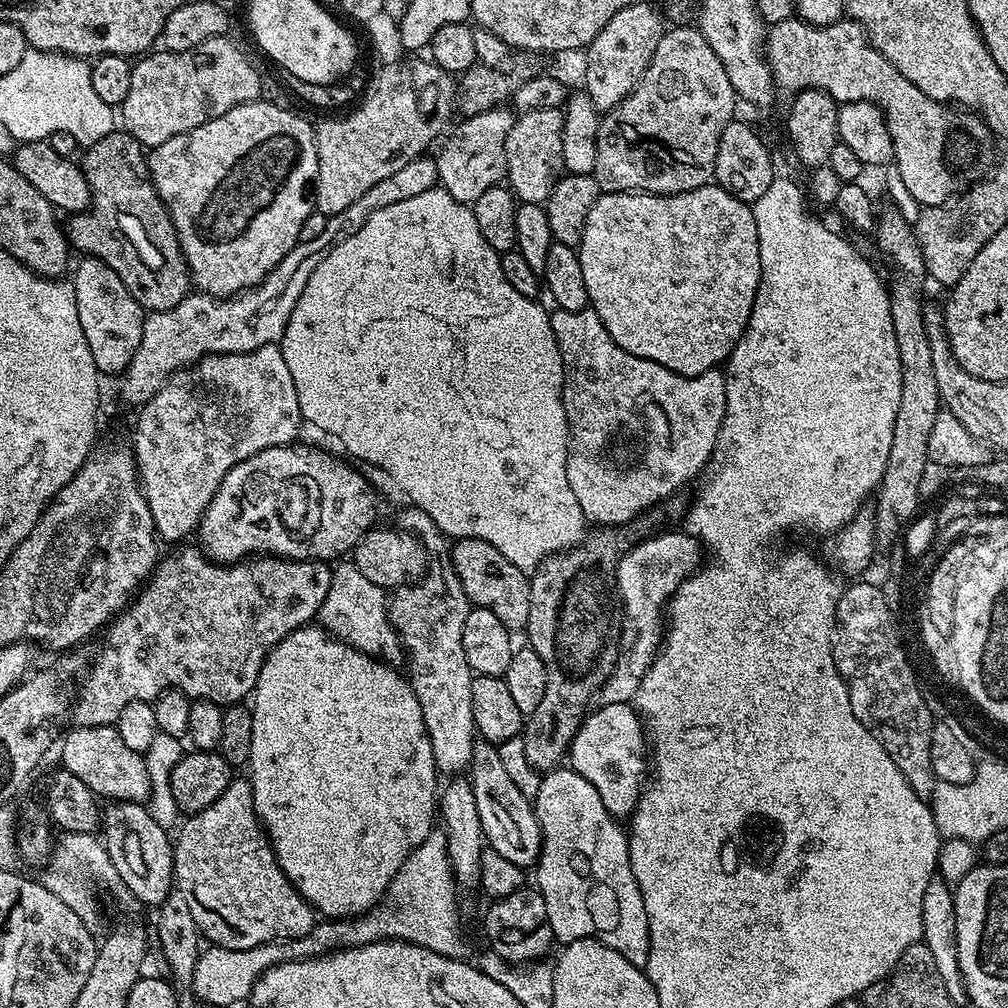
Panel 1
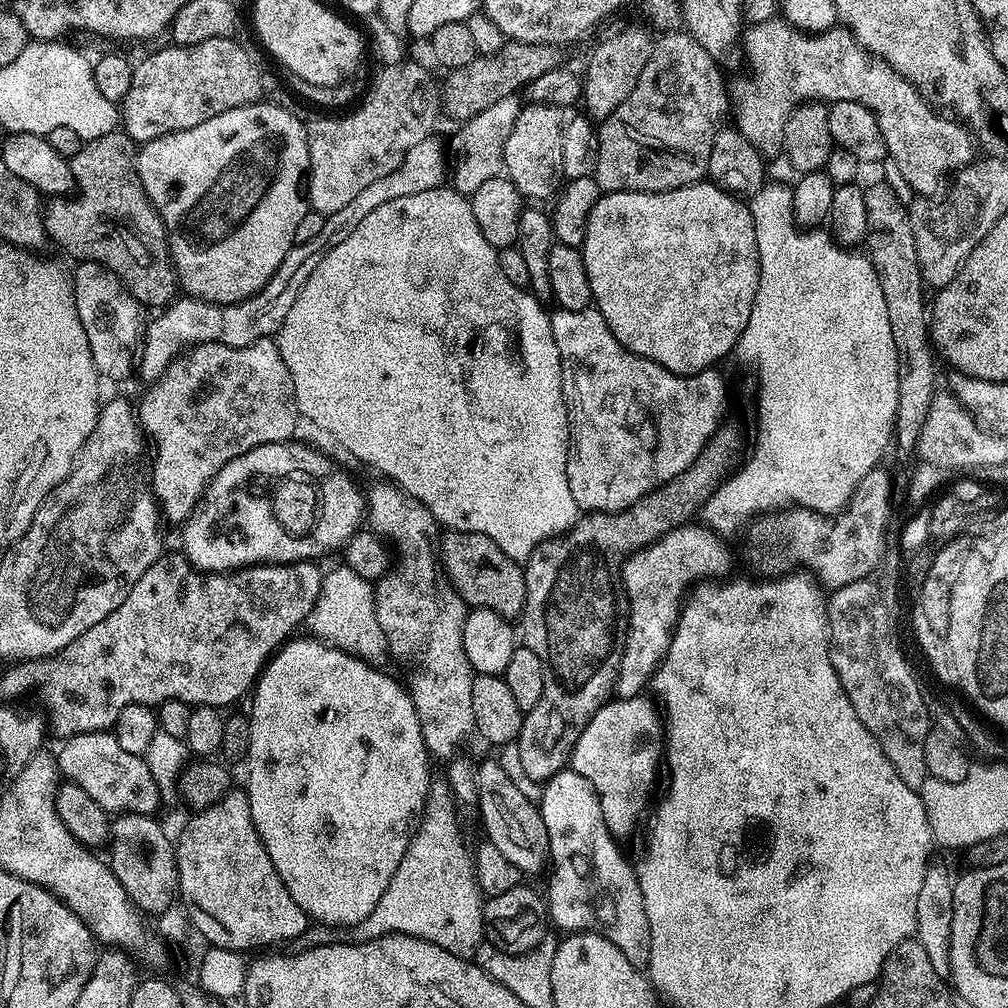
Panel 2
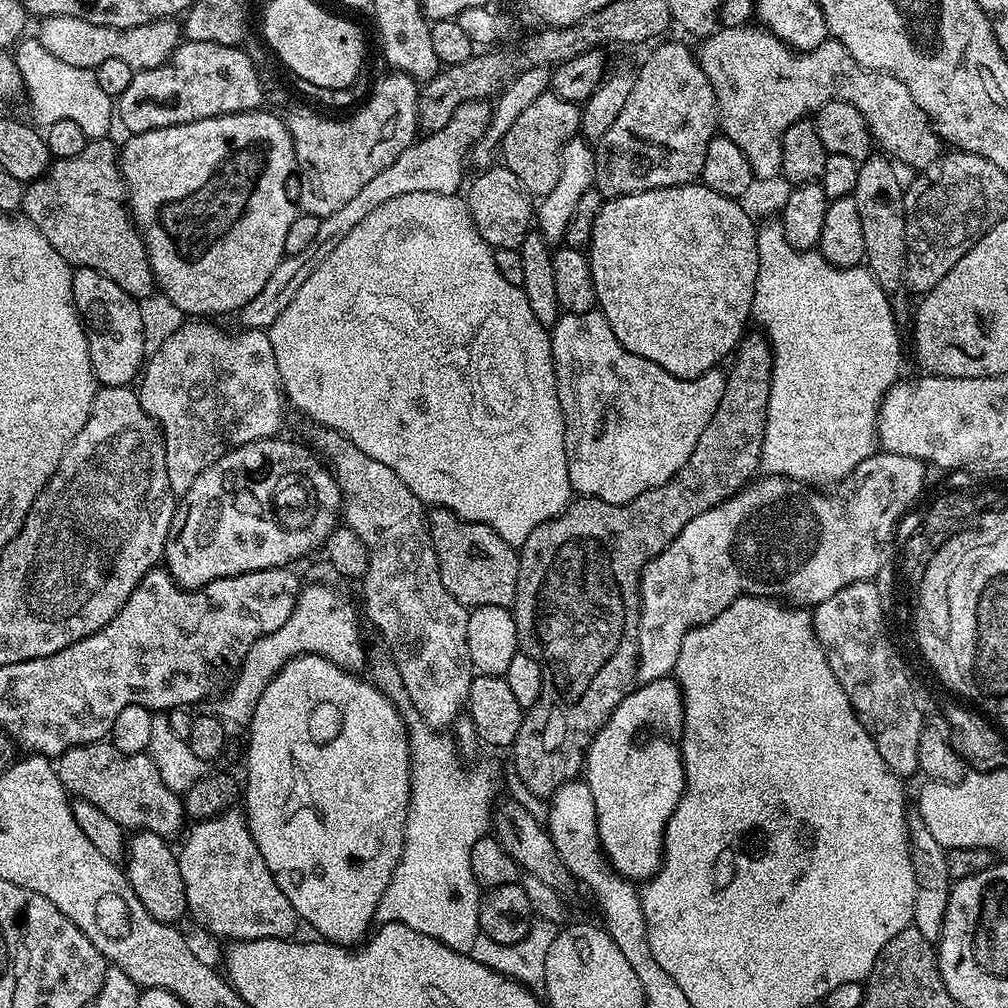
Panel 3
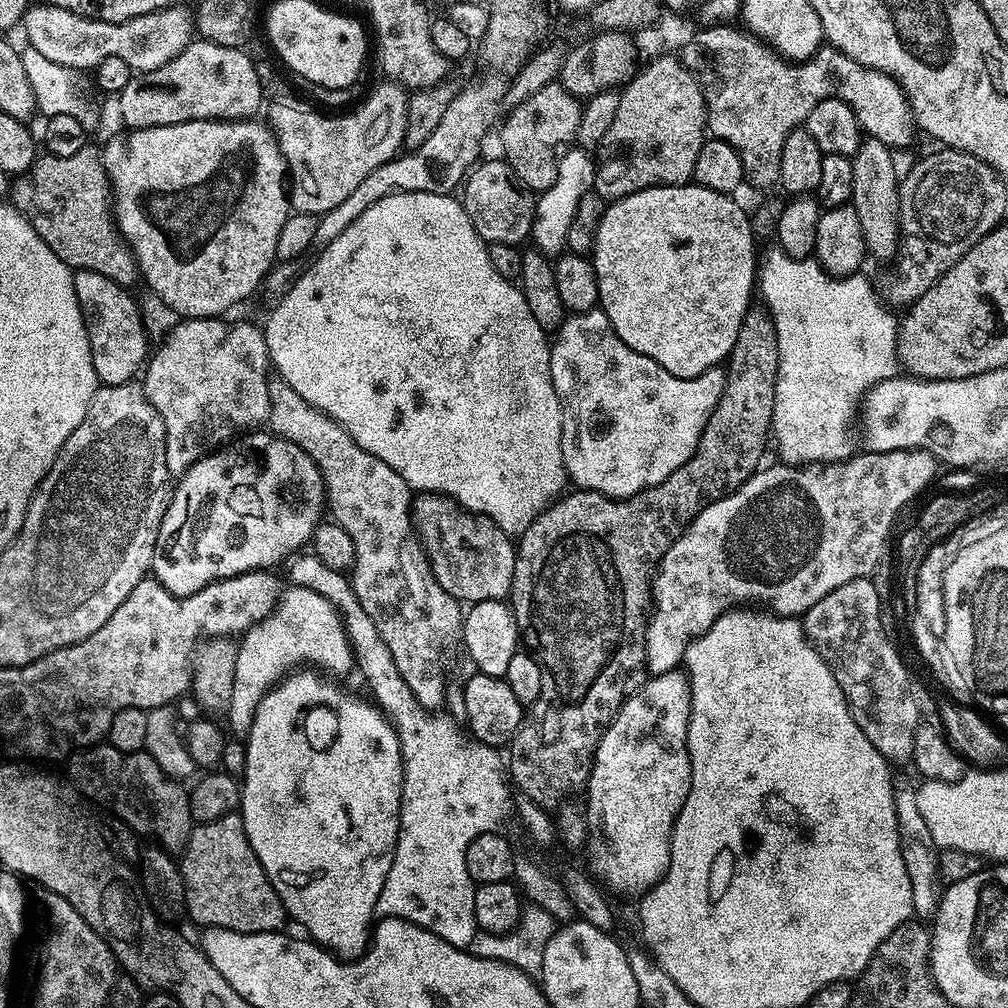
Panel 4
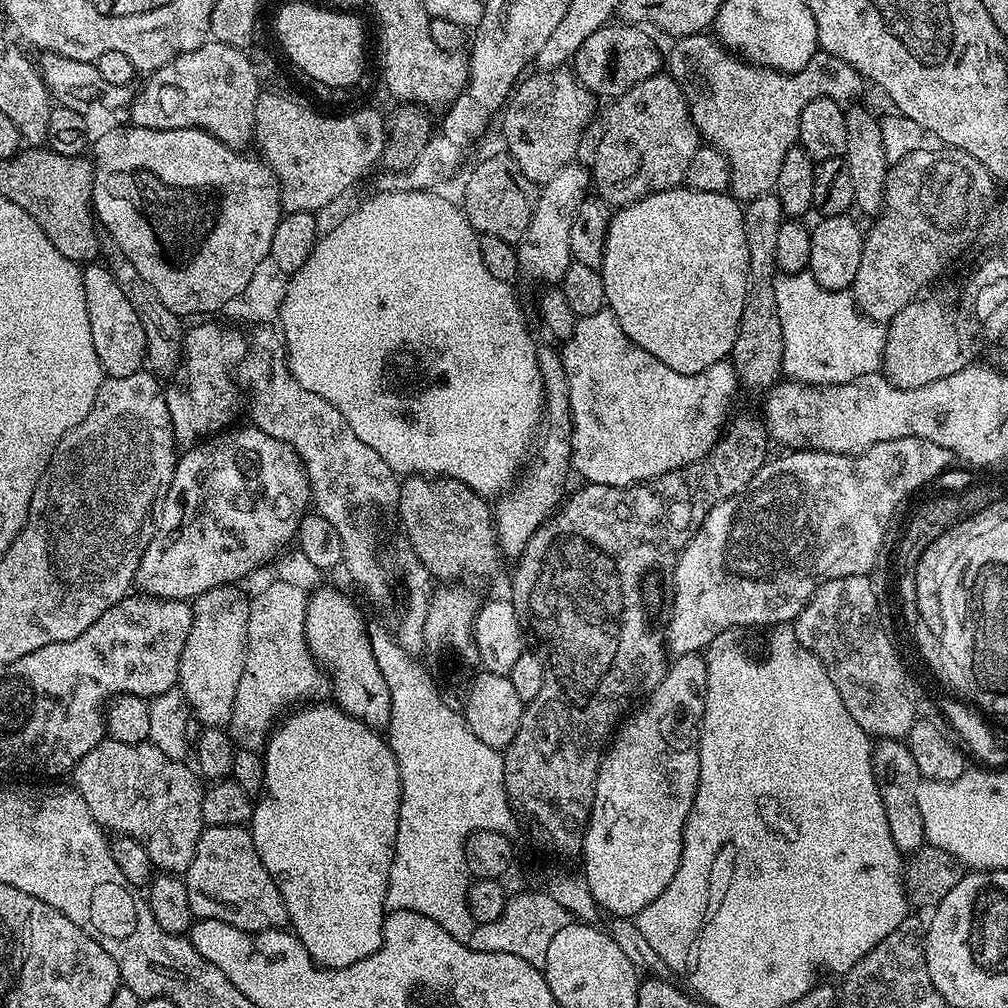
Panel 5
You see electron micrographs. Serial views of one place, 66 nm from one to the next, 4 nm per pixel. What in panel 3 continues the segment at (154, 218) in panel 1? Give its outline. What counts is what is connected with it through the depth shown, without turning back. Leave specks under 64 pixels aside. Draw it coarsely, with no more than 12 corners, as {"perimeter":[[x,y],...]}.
{"perimeter":[[89,139],[25,187],[22,212],[73,269],[157,291],[118,148]]}

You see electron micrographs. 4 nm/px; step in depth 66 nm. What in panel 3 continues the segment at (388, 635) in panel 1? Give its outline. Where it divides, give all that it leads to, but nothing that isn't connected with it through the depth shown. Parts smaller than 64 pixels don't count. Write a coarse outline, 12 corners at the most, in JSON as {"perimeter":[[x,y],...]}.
{"perimeter":[[327,583],[301,587],[290,618],[256,639],[224,700],[251,725],[262,690],[296,656],[356,670],[355,608]]}

